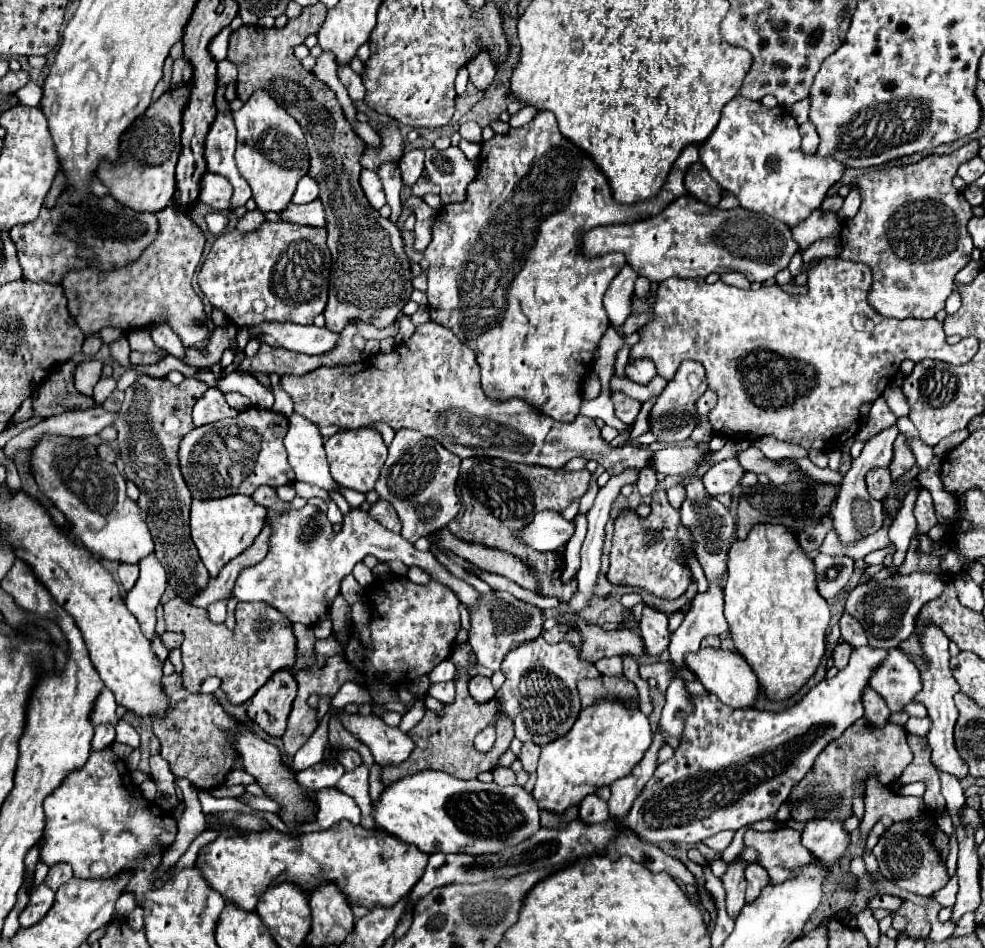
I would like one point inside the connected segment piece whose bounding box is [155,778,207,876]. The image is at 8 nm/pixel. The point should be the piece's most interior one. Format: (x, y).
(192, 821)

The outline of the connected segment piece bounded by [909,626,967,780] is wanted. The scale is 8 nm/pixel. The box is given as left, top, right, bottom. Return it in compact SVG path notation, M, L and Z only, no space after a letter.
M927 626L927 630L921 636L921 646L923 646L923 652L927 654L929 660L925 662L925 660L919 660L915 656L909 656L909 658L921 668L921 676L923 676L923 688L915 696L915 702L921 702L927 708L929 718L931 718L931 728L927 734L927 742L933 750L931 760L941 772L947 772L947 774L955 776L957 780L963 780L967 776L967 764L959 756L959 752L955 748L955 738L953 738L953 728L955 728L955 722L959 716L955 702L953 702L953 696L959 692L959 684L953 678L951 668L949 668L949 658L951 658L949 656L949 638L943 634L941 628Z

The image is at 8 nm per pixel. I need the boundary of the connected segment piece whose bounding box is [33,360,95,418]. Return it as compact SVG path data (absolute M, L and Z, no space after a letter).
M69 360L59 364L51 378L45 378L41 382L41 394L33 394L33 410L35 416L57 416L65 410L79 410L79 408L93 408L95 400L93 396L85 396L75 390L73 374L75 374L77 362Z

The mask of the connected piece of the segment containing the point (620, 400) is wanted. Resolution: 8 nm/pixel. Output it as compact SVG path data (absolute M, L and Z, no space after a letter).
M613 392L611 400L613 400L613 404L615 404L615 414L617 414L617 418L619 418L623 424L629 424L629 426L631 426L631 424L635 422L635 418L637 418L639 410L641 410L641 402L625 396L623 392Z

